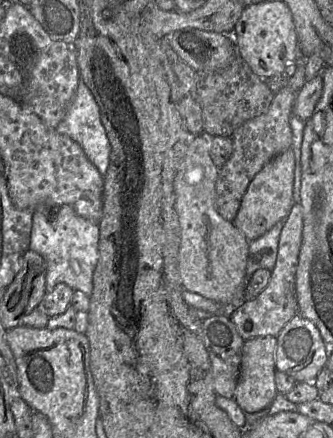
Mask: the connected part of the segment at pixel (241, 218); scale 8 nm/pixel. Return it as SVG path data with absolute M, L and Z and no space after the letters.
M292 148L277 155L259 171L242 199L238 213L233 221L235 227L252 241L258 239L278 222L285 220L294 205L295 157Z

